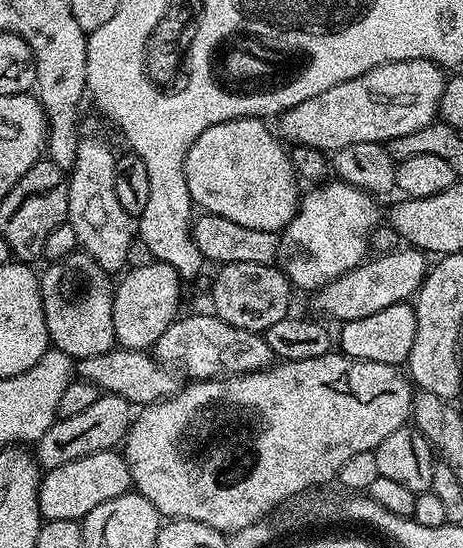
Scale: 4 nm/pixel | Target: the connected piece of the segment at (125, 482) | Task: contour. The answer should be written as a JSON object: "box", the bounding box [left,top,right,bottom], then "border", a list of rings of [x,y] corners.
{"box":[37,452,130,521],"border":[[[120,452],[92,453],[78,461],[63,463],[63,467],[55,467],[42,476],[41,487],[37,491],[39,511],[45,521],[58,521],[59,519],[81,521],[95,507],[99,507],[99,503],[107,503],[107,499],[115,499],[119,495],[130,492],[130,489],[129,462]]]}

